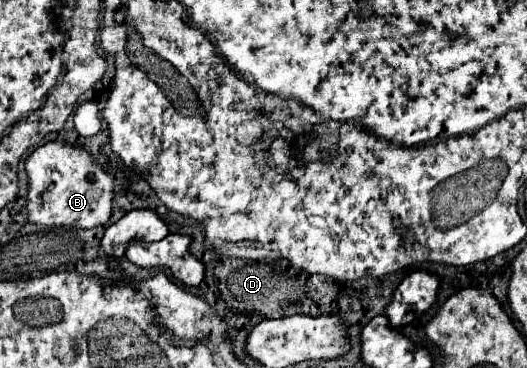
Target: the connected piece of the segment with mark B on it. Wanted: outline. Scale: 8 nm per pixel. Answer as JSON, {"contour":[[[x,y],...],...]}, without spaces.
{"contour":[[[48,142],[36,148],[26,158],[24,166],[28,174],[28,222],[38,226],[70,226],[80,230],[90,230],[96,226],[104,226],[108,222],[112,214],[110,208],[114,196],[114,180],[90,158],[86,150],[62,142]]]}

